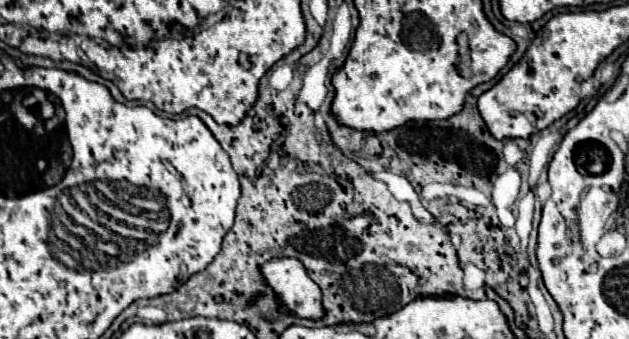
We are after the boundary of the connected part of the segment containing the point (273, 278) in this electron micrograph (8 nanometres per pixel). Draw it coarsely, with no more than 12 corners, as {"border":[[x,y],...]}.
{"border":[[296,258],[260,266],[278,310],[324,316],[322,290]]}

